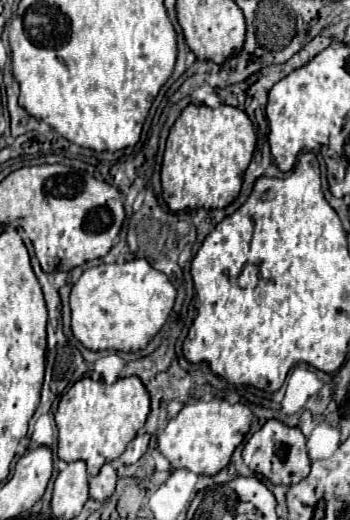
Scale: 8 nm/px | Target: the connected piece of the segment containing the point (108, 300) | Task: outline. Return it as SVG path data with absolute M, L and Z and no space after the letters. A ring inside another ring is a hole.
M145 259L89 267L69 293L71 331L75 339L93 351L139 351L167 321L175 293L165 273L153 269Z

